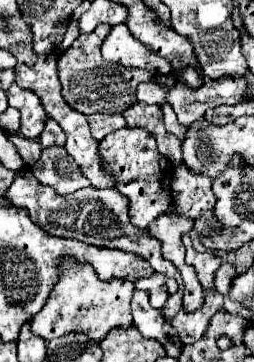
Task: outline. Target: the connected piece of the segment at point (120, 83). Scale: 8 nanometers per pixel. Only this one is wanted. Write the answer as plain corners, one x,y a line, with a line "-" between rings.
100,23
92,33
82,33
70,45
70,49
60,53
60,57
58,57
58,75
60,75
60,83
62,83
62,97
66,99
66,103
72,109
76,109
84,115
122,113
126,107
136,103
136,85
146,79
152,79
152,75
142,69
124,67
124,65
102,59
100,45
102,45
102,39
108,35
108,31
110,31
110,27

